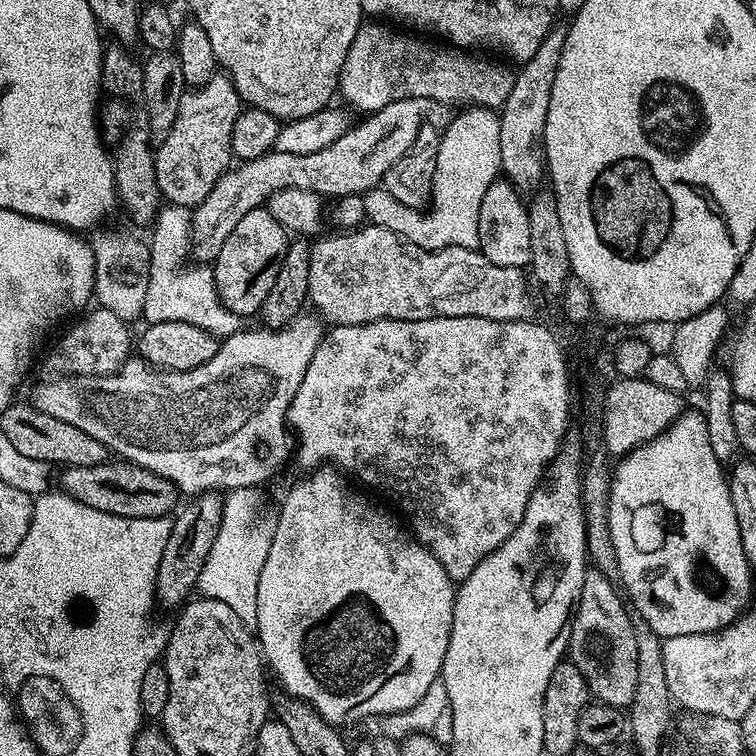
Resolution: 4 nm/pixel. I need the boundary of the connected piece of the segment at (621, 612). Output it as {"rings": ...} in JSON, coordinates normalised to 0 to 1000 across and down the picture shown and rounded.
{"rings":[[[790,754],[774,755],[770,780],[762,792],[751,833],[750,866],[754,877],[771,892],[779,917],[792,930],[821,939],[832,935],[844,903],[844,856],[836,813],[808,761],[799,761]]]}

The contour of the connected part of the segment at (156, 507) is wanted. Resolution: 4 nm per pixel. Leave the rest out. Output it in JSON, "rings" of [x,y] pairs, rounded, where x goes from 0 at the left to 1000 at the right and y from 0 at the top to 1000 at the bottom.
{"rings":[[[148,606],[130,616],[86,618],[81,624],[85,626],[77,630],[77,640],[79,635],[78,644],[85,652],[114,669],[124,669],[124,675],[167,685],[210,688],[221,684],[234,671],[235,648],[230,642],[220,632],[181,614],[172,614],[163,606]]]}

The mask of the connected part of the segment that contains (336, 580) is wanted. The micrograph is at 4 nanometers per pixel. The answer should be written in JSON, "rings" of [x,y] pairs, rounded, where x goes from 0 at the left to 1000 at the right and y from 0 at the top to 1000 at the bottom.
{"rings":[[[425,616],[409,623],[403,635],[397,635],[381,651],[376,668],[370,672],[370,684],[365,696],[358,700],[356,733],[352,734],[351,747],[341,765],[340,820],[336,827],[337,840],[348,872],[353,882],[370,898],[377,917],[411,931],[413,938],[429,951],[433,958],[456,960],[471,958],[475,952],[487,952],[491,947],[512,950],[528,942],[537,942],[550,933],[569,913],[569,907],[583,893],[590,860],[595,849],[598,813],[603,795],[601,769],[590,759],[585,743],[556,721],[533,697],[524,694],[525,684],[496,672],[487,661],[480,661],[471,651],[460,647],[462,636],[446,620],[438,616]]]}

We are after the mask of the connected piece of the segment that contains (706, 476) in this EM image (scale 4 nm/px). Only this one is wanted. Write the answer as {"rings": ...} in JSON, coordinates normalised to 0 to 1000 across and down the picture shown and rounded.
{"rings":[[[906,544],[905,549],[896,553],[870,579],[854,585],[848,593],[841,593],[824,604],[816,612],[820,615],[813,615],[812,623],[808,626],[806,701],[807,712],[811,713],[812,730],[816,733],[817,767],[820,765],[819,771],[839,810],[852,817],[858,824],[860,833],[868,836],[874,844],[951,836],[954,831],[963,829],[964,825],[970,825],[979,815],[983,815],[996,798],[995,762],[997,762],[997,753],[987,743],[987,728],[981,728],[981,706],[976,701],[976,685],[971,683],[971,664],[966,664],[960,619],[959,615],[950,611],[950,606],[944,606],[944,595],[939,595],[939,579],[934,574],[934,558],[930,549],[925,544],[921,545]]]}

